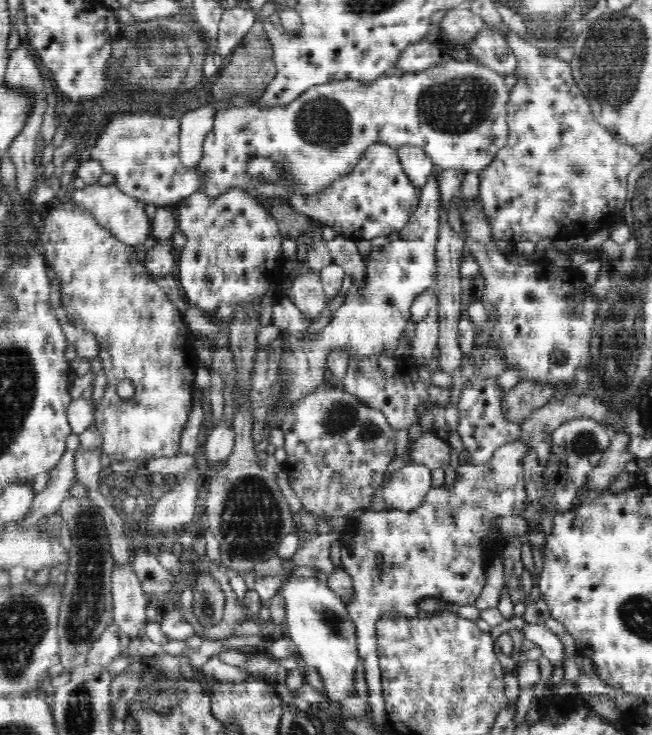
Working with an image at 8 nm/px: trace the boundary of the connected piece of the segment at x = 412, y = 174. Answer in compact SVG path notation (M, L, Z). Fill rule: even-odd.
M401 146L396 150L404 173L410 179L410 183L416 189L421 190L428 182L430 175L436 170L433 161L420 147Z

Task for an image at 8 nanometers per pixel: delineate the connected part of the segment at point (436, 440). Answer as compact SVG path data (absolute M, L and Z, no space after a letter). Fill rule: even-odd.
M425 427L421 435L407 446L412 454L412 462L422 463L432 470L444 470L450 464L451 446L437 434L430 432L430 427Z

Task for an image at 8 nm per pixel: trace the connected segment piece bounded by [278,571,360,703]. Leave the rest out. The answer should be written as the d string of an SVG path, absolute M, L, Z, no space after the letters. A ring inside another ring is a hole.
M297 571L284 580L278 588L284 599L286 630L298 647L302 660L307 666L318 671L324 681L325 693L329 703L342 703L356 694L356 668L358 668L358 640L344 602L328 585L318 583L314 576Z

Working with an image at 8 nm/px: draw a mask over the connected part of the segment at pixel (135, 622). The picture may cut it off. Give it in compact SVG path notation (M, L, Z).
M116 564L110 584L114 601L113 622L130 639L145 634L146 625L150 622L145 609L148 595L144 592L132 565Z

